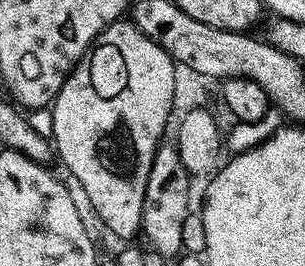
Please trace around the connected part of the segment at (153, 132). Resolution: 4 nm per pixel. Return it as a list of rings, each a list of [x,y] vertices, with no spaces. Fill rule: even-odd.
[[[120,19],[102,29],[95,42],[87,48],[87,53],[75,64],[75,69],[65,79],[61,91],[55,96],[51,114],[53,115],[53,149],[56,154],[63,156],[63,161],[67,165],[75,168],[75,177],[83,184],[83,189],[87,192],[87,197],[91,200],[91,205],[95,208],[97,216],[103,220],[103,225],[115,237],[139,237],[141,233],[140,225],[142,223],[142,204],[145,203],[146,181],[149,179],[149,171],[154,161],[155,150],[158,149],[164,140],[163,128],[167,125],[167,120],[173,117],[174,103],[174,71],[176,62],[171,60],[170,55],[163,50],[153,39],[149,39],[135,26],[130,20]]]

